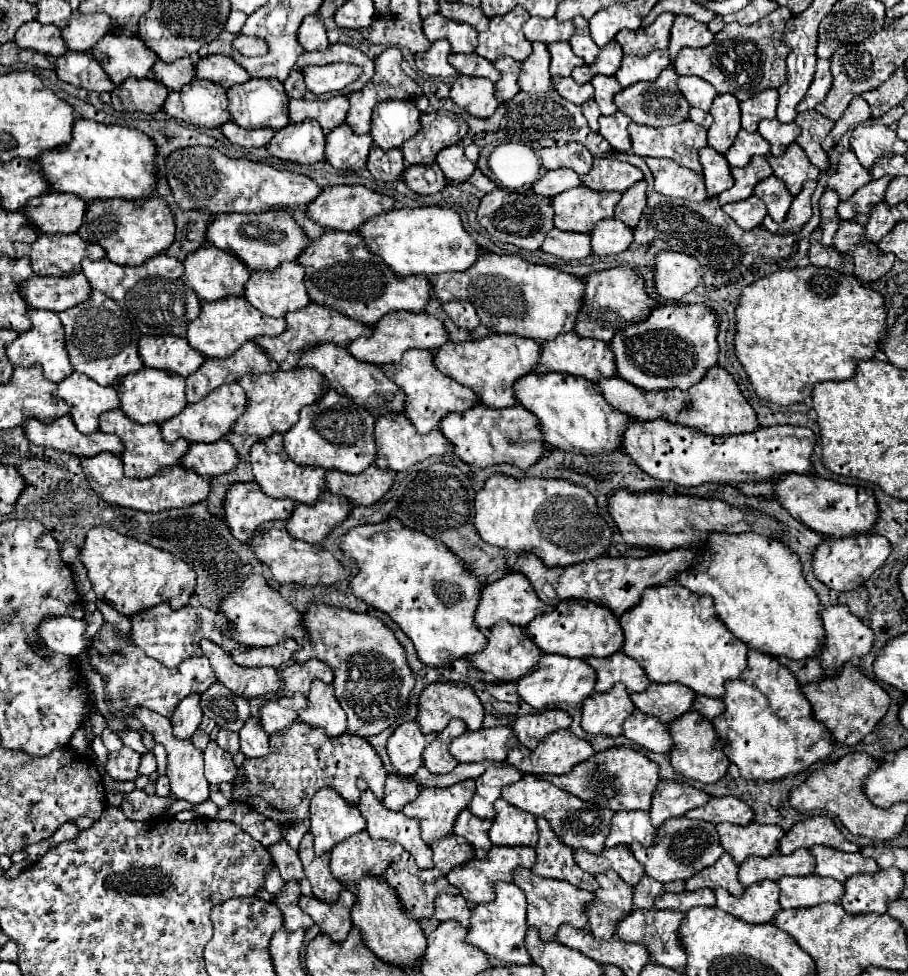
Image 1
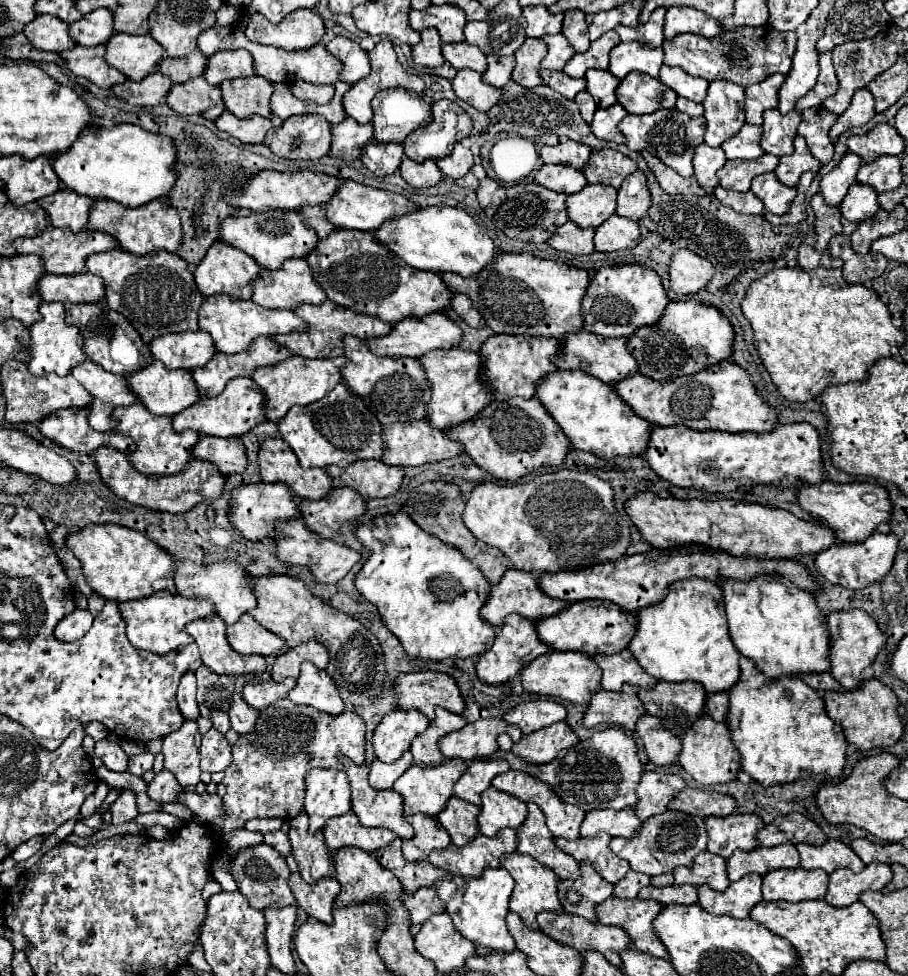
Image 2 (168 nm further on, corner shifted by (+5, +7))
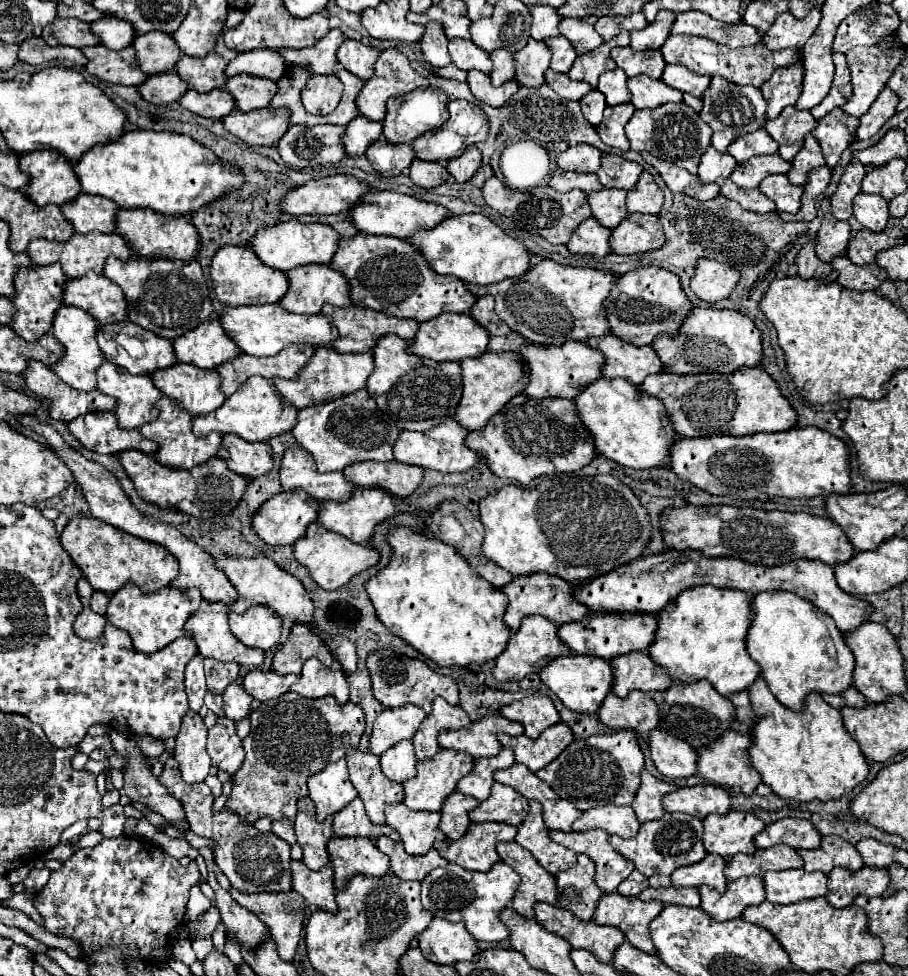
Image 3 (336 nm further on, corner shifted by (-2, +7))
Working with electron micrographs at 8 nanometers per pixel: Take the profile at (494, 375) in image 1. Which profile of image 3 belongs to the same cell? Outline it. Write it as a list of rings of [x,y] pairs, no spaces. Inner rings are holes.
[[[570,340],[562,346],[536,346],[524,344],[520,348],[522,360],[530,370],[530,384],[526,386],[526,394],[532,398],[576,398],[588,384],[596,382],[602,374],[604,354],[596,348],[590,348],[586,342]]]

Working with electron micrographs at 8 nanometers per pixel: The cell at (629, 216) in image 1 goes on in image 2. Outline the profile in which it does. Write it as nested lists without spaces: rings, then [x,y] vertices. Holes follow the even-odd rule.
[[[635,170],[625,178],[625,182],[619,188],[617,198],[617,214],[629,220],[639,220],[645,210],[651,206],[651,196],[647,190],[647,178],[641,170]]]

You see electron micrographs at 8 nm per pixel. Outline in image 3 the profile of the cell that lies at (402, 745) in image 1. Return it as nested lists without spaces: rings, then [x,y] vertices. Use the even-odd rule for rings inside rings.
[[[400,706],[386,708],[374,720],[372,736],[370,736],[370,752],[382,756],[388,748],[392,748],[400,740],[412,740],[420,722],[426,718],[426,712],[418,706]]]

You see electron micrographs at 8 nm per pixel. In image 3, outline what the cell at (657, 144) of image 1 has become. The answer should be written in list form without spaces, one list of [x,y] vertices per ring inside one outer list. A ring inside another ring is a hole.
[[[676,102],[676,104],[662,104],[660,108],[652,108],[652,110],[636,110],[634,116],[630,118],[630,122],[626,124],[626,136],[630,140],[632,150],[636,150],[636,152],[648,150],[656,158],[672,162],[672,164],[696,174],[700,156],[710,146],[712,128],[700,118],[698,112],[696,112],[696,120],[694,120],[694,110],[690,106],[686,106],[684,102]]]

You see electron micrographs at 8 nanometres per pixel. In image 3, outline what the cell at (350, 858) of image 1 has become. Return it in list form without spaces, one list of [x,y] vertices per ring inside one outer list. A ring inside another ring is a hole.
[[[360,798],[350,802],[344,810],[334,814],[334,834],[336,836],[364,836],[376,840],[378,836],[388,836],[392,840],[400,840],[400,834],[392,830],[388,824],[374,824],[366,812]]]

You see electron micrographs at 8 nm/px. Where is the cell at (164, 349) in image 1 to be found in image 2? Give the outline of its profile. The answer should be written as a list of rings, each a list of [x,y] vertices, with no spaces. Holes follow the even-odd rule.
[[[203,330],[157,336],[147,346],[153,358],[161,360],[167,368],[195,370],[205,366],[215,354],[213,340]]]

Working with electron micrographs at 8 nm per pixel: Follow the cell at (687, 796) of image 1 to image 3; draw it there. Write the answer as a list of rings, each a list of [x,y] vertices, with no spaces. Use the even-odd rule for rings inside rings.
[[[642,770],[640,774],[640,788],[636,792],[636,798],[632,802],[632,808],[636,812],[636,818],[640,822],[648,822],[648,820],[658,820],[664,816],[664,808],[662,808],[662,798],[676,790],[674,784],[664,782],[656,776],[652,776],[650,772]]]

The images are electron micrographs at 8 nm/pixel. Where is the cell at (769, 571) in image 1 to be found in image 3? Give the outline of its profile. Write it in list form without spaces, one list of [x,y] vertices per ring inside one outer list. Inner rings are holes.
[[[782,590],[758,594],[754,612],[756,618],[748,630],[748,652],[760,664],[762,678],[782,706],[800,712],[808,694],[842,694],[852,686],[854,654],[828,614],[816,610],[812,602]]]

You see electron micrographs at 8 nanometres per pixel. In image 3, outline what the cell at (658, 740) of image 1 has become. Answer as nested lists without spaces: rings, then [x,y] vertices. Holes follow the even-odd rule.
[[[662,730],[650,734],[652,762],[666,778],[688,778],[696,774],[698,754],[684,740],[672,738]]]

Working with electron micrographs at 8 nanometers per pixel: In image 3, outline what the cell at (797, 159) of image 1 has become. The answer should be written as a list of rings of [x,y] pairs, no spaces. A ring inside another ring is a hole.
[[[808,134],[802,150],[792,160],[792,170],[786,176],[788,176],[788,180],[792,184],[804,186],[808,182],[810,170],[814,170],[814,168],[818,168],[822,164],[824,164],[824,156],[822,156],[820,144],[818,144],[818,140],[812,134]]]

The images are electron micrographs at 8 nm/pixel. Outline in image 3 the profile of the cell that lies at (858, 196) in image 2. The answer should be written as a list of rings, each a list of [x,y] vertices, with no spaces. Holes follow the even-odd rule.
[[[858,194],[854,198],[854,218],[868,230],[880,232],[886,228],[886,222],[890,218],[888,214],[888,202],[880,196],[868,196]]]

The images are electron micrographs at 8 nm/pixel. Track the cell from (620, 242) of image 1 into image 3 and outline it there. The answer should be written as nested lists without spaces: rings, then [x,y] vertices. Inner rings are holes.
[[[628,214],[628,218],[612,232],[612,252],[642,254],[658,250],[666,244],[666,236],[658,216]]]

